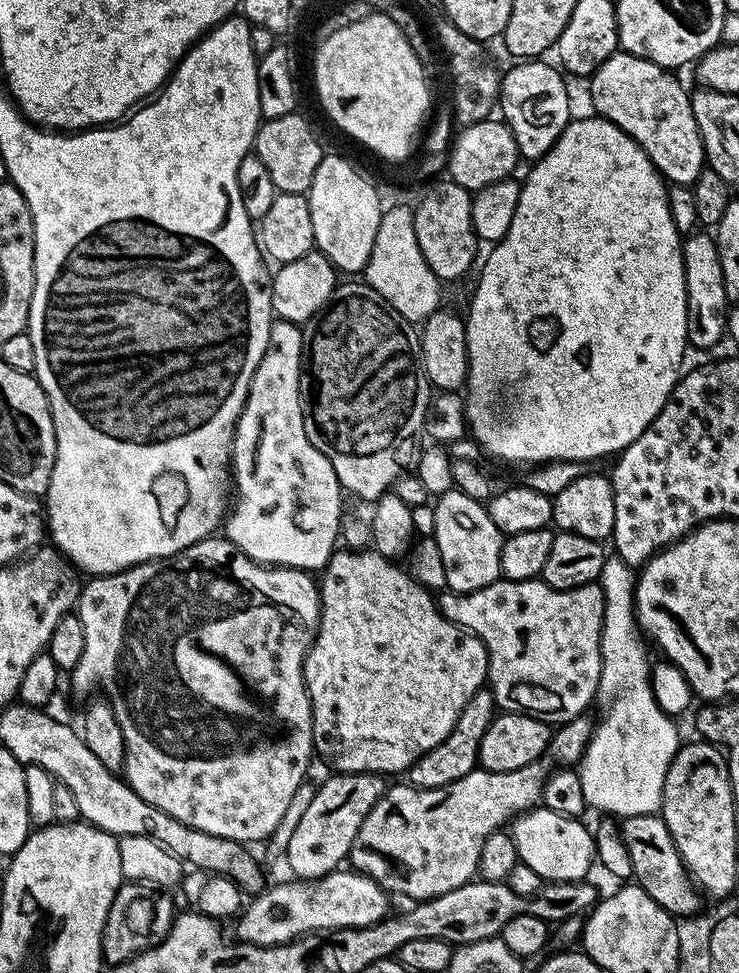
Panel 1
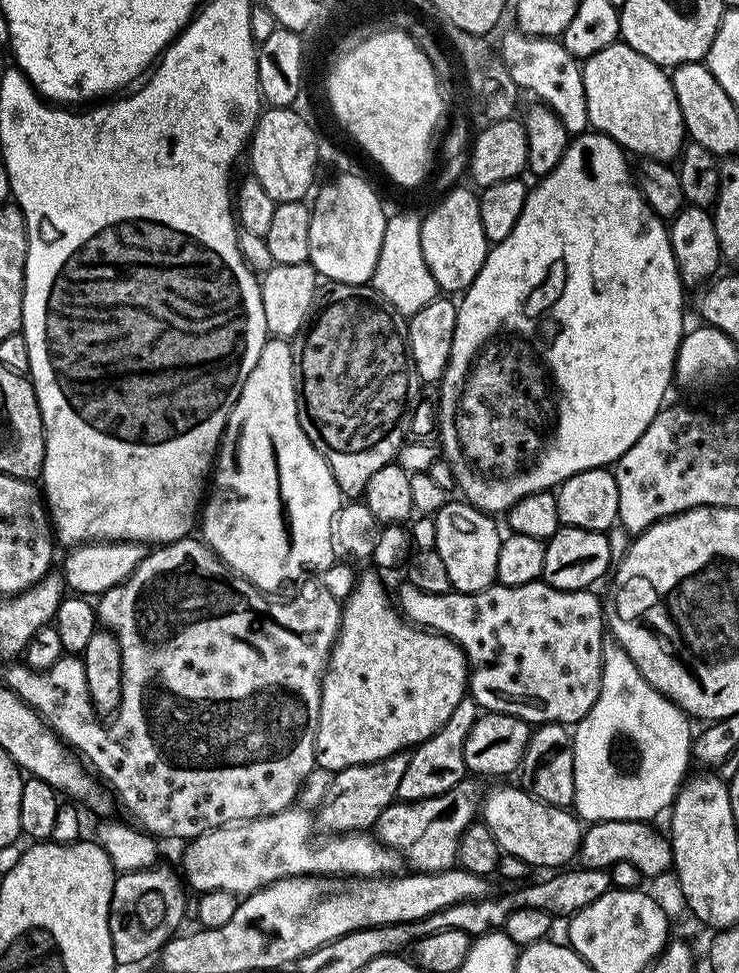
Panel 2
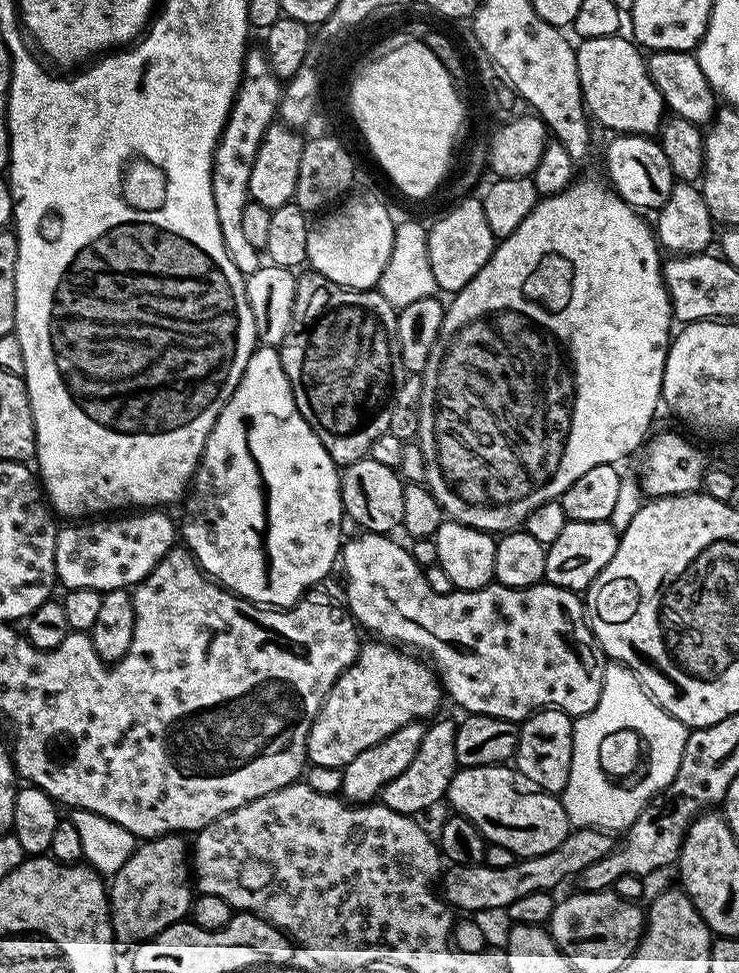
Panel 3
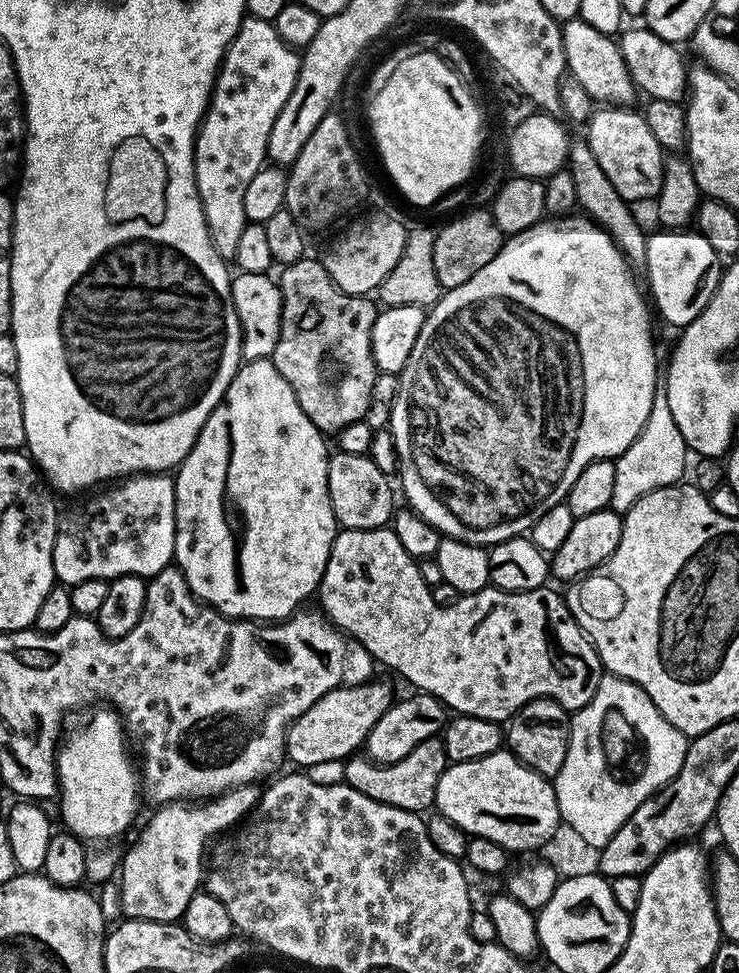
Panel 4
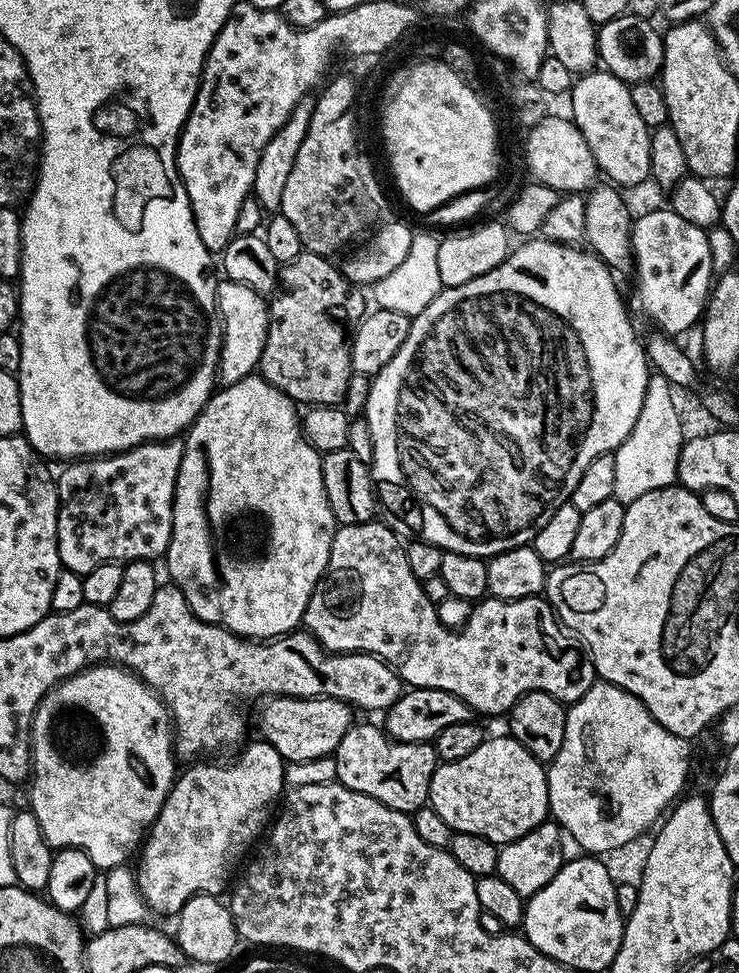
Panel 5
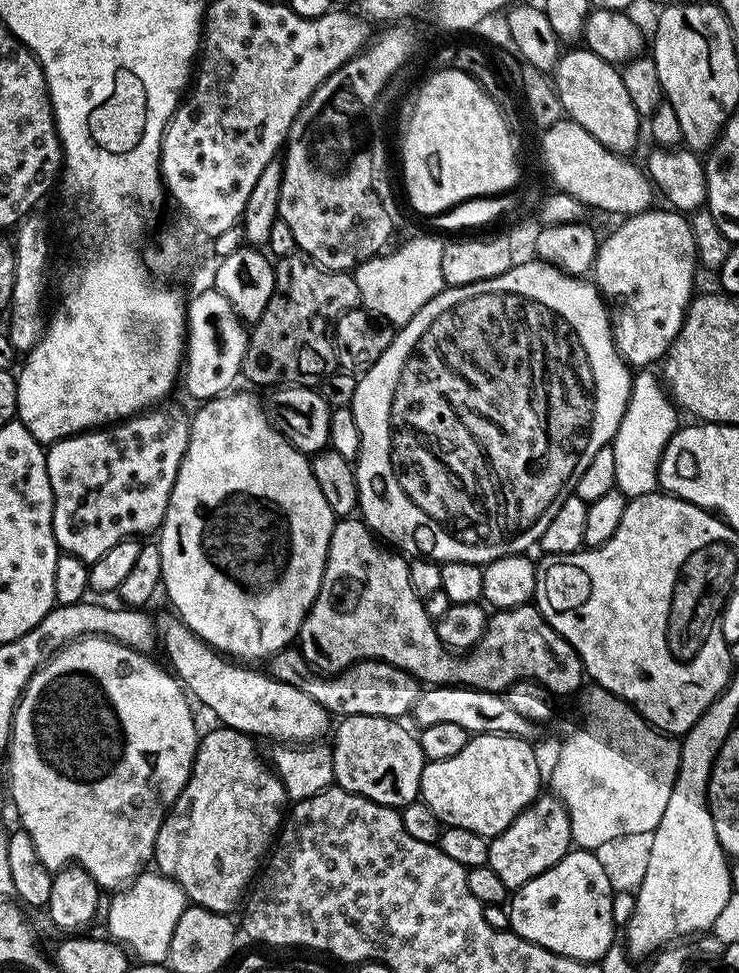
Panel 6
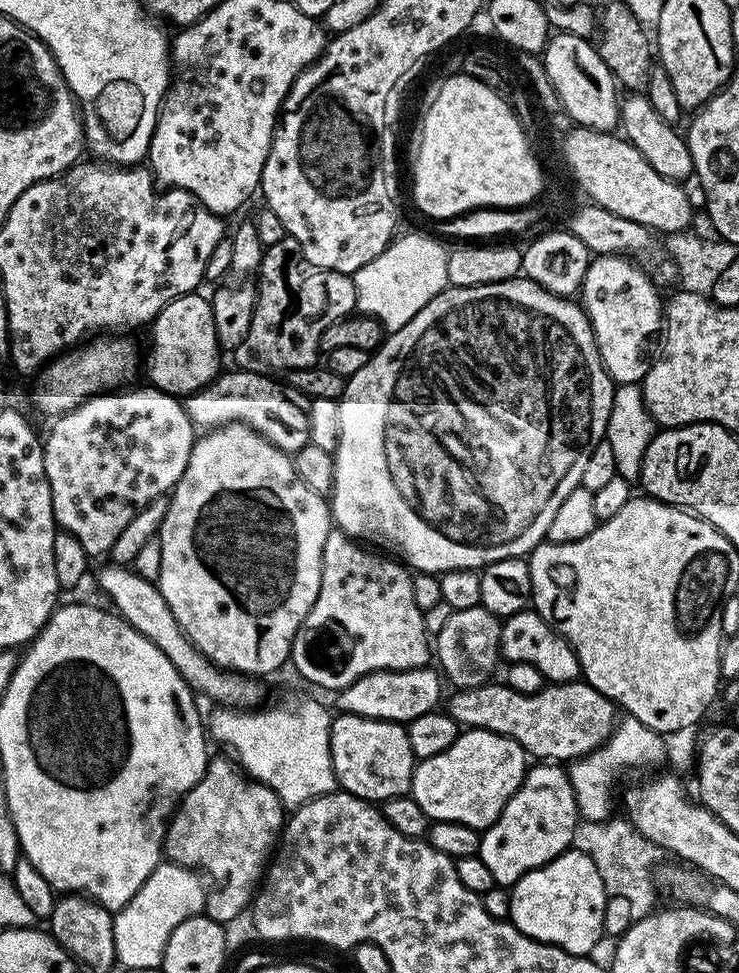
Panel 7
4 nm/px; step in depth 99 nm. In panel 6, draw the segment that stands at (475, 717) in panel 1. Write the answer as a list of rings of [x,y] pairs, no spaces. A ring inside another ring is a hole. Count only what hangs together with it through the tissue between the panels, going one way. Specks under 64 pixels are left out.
[[[344,716],[341,721],[336,728],[336,737],[330,740],[335,783],[339,787],[397,810],[420,799],[422,770],[426,761],[415,731],[403,728],[399,719],[390,716]]]

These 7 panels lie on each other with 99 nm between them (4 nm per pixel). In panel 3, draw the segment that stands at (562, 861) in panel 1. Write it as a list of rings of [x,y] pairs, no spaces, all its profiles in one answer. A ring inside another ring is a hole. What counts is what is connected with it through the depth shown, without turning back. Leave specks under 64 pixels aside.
[[[504,764],[460,768],[448,787],[447,803],[452,803],[459,815],[470,818],[489,844],[506,846],[506,850],[518,858],[541,856],[557,848],[568,837],[568,815],[563,803],[551,792],[516,792],[512,776],[513,769]]]

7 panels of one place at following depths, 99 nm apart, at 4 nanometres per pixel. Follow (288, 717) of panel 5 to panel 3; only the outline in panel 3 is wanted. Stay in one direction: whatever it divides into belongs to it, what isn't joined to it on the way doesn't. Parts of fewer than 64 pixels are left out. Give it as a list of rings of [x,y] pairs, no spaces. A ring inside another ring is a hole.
[[[387,642],[372,643],[376,644],[365,643],[361,647],[356,661],[344,669],[343,674],[336,679],[334,686],[325,696],[320,712],[310,726],[307,758],[309,765],[317,764],[343,770],[349,762],[358,758],[358,754],[362,754],[362,750],[370,750],[370,746],[382,742],[384,738],[394,734],[394,730],[407,724],[427,721],[437,715],[435,712],[440,704],[440,696],[442,700],[442,685],[435,671],[419,655],[411,651],[401,650]]]

